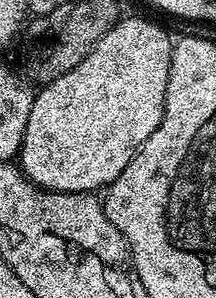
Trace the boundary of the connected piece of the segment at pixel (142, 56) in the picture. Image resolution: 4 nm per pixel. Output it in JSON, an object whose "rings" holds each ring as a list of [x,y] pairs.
{"rings":[[[119,18],[80,65],[45,84],[35,94],[20,152],[22,174],[37,187],[49,191],[94,193],[109,187],[120,173],[124,173],[128,161],[132,161],[144,141],[156,133],[164,118],[171,50],[172,38],[160,24],[150,19]]]}

